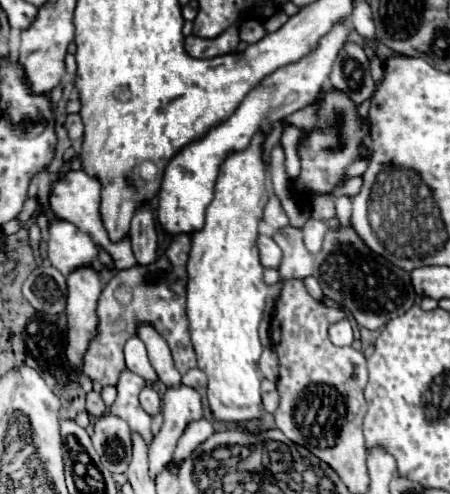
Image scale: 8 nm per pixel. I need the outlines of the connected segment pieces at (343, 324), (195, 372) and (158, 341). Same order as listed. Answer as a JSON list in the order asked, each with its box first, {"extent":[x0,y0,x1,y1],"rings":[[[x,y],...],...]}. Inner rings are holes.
[{"extent":[328,319,352,345],"rings":[[[346,319],[330,325],[328,333],[330,333],[330,341],[334,345],[350,345],[352,343],[352,327]]]},{"extent":[182,369,206,389],"rings":[[[190,369],[184,377],[182,377],[182,383],[184,385],[188,385],[188,387],[192,387],[192,389],[202,389],[202,387],[206,387],[206,375],[204,375],[204,371],[200,371],[200,369]]]},{"extent":[138,321,180,387],"rings":[[[144,321],[138,323],[138,337],[144,341],[144,345],[148,349],[148,357],[150,357],[154,371],[158,373],[158,379],[166,387],[178,387],[180,373],[174,367],[172,351],[168,347],[168,343],[164,341],[164,337],[150,323],[144,323]]]}]

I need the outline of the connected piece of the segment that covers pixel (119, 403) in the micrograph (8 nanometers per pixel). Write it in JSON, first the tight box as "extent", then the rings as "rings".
{"extent":[110,369,152,443],"rings":[[[124,369],[118,377],[118,397],[114,401],[114,405],[110,407],[110,413],[122,417],[130,429],[140,431],[140,435],[144,435],[144,439],[150,443],[152,441],[152,431],[150,431],[150,423],[152,417],[148,413],[144,413],[144,409],[140,407],[138,395],[144,387],[144,379],[138,377],[136,373]]]}

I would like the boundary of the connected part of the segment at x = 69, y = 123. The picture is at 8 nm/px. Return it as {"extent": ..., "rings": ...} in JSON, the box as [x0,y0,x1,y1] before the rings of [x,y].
{"extent":[66,115,84,141],"rings":[[[68,115],[68,119],[66,119],[66,129],[68,129],[68,135],[70,135],[72,141],[82,139],[82,135],[84,135],[84,125],[82,125],[82,121],[80,121],[80,115]]]}

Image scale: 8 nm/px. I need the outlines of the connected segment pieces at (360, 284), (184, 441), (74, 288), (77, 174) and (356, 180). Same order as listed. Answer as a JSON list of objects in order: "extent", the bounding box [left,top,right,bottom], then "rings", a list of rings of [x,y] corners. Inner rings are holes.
[{"extent":[312,225,414,331],"rings":[[[340,225],[336,231],[328,229],[322,249],[314,255],[312,277],[320,283],[326,299],[332,299],[348,315],[352,315],[358,327],[370,331],[382,329],[390,319],[396,319],[414,305],[414,287],[410,273],[374,253],[358,237],[352,225]]]},{"extent":[172,419,212,469],"rings":[[[204,419],[190,421],[178,439],[178,447],[176,447],[174,457],[172,457],[172,469],[180,467],[194,453],[194,449],[200,447],[210,435],[212,435],[210,421],[204,421]]]},{"extent":[66,265,102,369],"rings":[[[82,265],[68,275],[68,307],[66,309],[68,309],[68,323],[70,323],[68,343],[72,343],[72,347],[68,347],[68,359],[72,359],[72,367],[76,369],[82,369],[82,355],[88,347],[88,339],[92,339],[92,335],[96,333],[96,301],[100,291],[102,291],[102,283],[100,283],[98,269],[94,265]]]},{"extent":[50,171,136,269],"rings":[[[68,171],[66,175],[60,175],[58,179],[54,179],[52,183],[52,195],[50,195],[50,207],[52,211],[56,213],[56,217],[60,219],[66,219],[70,223],[74,223],[76,227],[80,227],[82,231],[86,231],[96,243],[100,243],[114,259],[116,263],[116,269],[128,269],[128,267],[134,267],[136,265],[136,259],[132,255],[132,249],[130,249],[130,241],[124,239],[120,243],[112,243],[108,239],[108,233],[102,225],[102,219],[100,219],[100,181],[86,175],[84,171]]]},{"extent":[332,176,363,198],"rings":[[[362,176],[353,177],[349,179],[347,183],[342,187],[337,187],[336,189],[334,189],[332,196],[338,197],[345,195],[352,198],[360,192],[362,184],[363,184]]]}]

